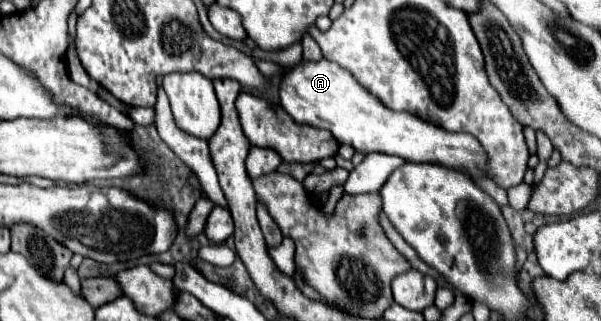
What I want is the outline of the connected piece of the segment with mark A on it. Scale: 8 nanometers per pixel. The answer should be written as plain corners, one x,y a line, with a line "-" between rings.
321,59
321,61
299,61
295,67
289,67
279,83
279,101
283,109
297,121
297,123
307,123
319,129
329,129
333,137
343,145
351,145
355,151
361,153
389,153
389,155
399,155
405,161
411,163
441,163
445,167
453,169
469,169
471,175
483,177
483,167
485,167
485,155
483,153
467,153
469,145
479,145
471,135
467,133
449,133
443,131
441,127
435,127
427,121
421,121
419,117
411,113
397,113
391,111
389,107
383,107
375,97
371,97
369,91
363,91
359,83
355,83
355,77
349,71
343,71
343,67

